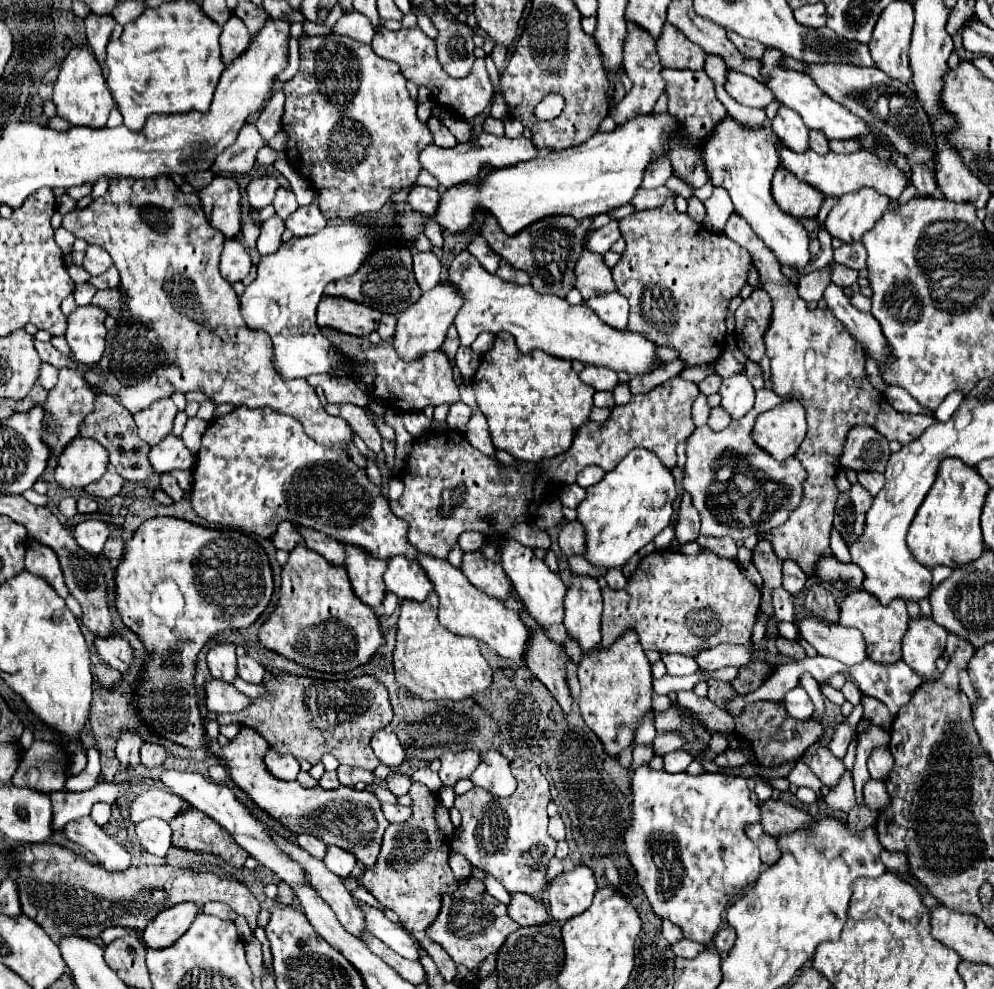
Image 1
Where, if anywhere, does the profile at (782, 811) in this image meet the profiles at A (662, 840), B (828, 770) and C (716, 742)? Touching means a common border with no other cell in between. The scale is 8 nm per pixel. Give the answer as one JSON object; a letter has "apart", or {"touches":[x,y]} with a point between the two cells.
{"A":{"touches":[759,812]},"B":"apart","C":"apart"}

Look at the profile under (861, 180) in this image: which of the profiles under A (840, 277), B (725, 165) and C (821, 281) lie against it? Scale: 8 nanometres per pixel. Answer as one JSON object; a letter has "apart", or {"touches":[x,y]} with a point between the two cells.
{"A":"apart","B":{"touches":[777,151]},"C":"apart"}

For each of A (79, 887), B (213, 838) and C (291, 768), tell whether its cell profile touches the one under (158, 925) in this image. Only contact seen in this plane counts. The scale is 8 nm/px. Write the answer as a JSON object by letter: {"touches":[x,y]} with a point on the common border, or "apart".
{"A":{"touches":[168,907]},"B":"apart","C":"apart"}

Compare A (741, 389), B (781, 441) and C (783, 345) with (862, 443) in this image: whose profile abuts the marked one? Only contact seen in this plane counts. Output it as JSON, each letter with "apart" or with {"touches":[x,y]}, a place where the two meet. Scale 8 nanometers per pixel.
{"A":"apart","B":"apart","C":{"touches":[850,430]}}

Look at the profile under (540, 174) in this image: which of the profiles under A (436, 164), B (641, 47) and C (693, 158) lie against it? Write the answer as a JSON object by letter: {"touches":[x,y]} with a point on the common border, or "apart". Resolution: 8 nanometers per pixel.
{"A":{"touches":[518,162]},"B":{"touches":[635,118]},"C":{"touches":[676,122]}}

